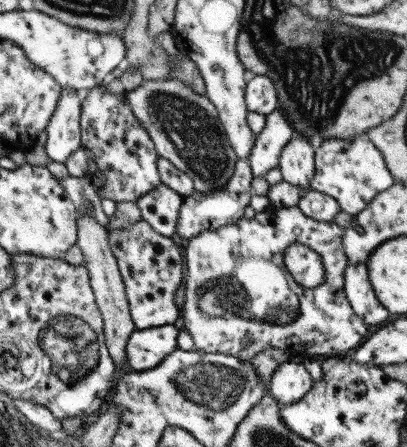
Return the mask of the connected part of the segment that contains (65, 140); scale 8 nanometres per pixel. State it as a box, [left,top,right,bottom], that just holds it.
[44,89,81,163]

